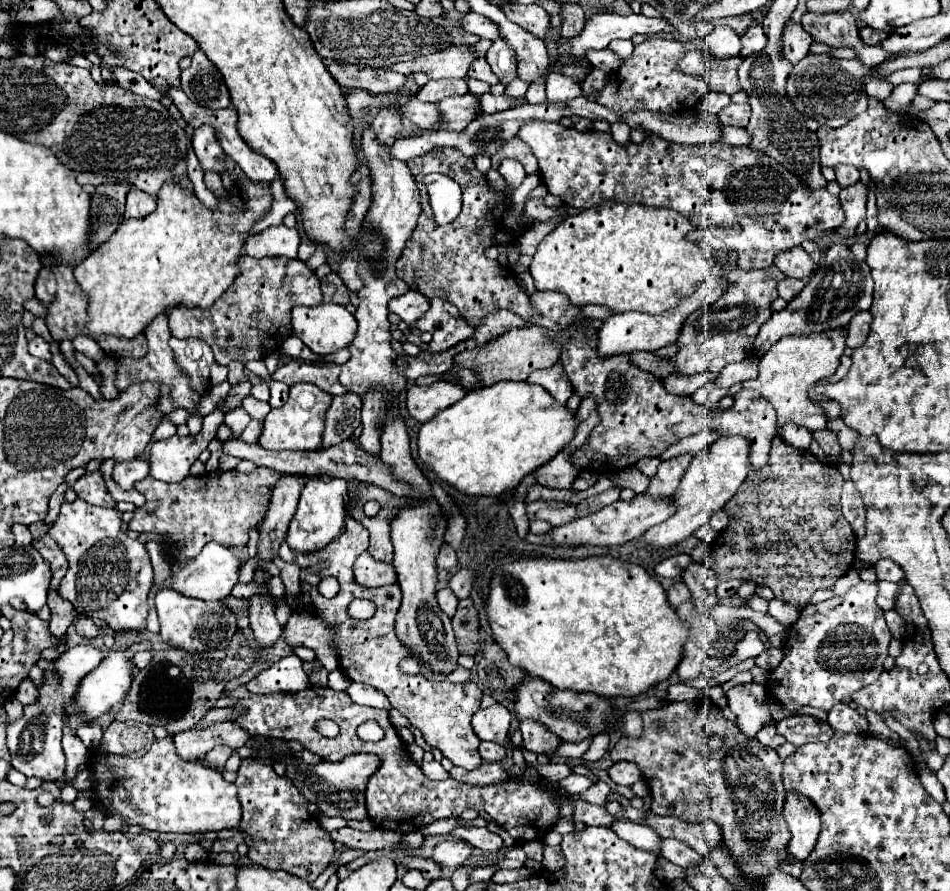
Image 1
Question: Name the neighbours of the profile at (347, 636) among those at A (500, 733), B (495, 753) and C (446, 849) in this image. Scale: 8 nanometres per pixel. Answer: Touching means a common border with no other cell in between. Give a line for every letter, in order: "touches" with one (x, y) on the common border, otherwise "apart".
A: touches (472, 726)
B: touches (479, 753)
C: apart

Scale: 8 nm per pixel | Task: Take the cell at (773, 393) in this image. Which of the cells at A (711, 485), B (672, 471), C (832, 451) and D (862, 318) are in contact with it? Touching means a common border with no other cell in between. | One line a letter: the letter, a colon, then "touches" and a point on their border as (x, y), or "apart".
A: apart
B: apart
C: touches (818, 430)
D: touches (846, 336)

